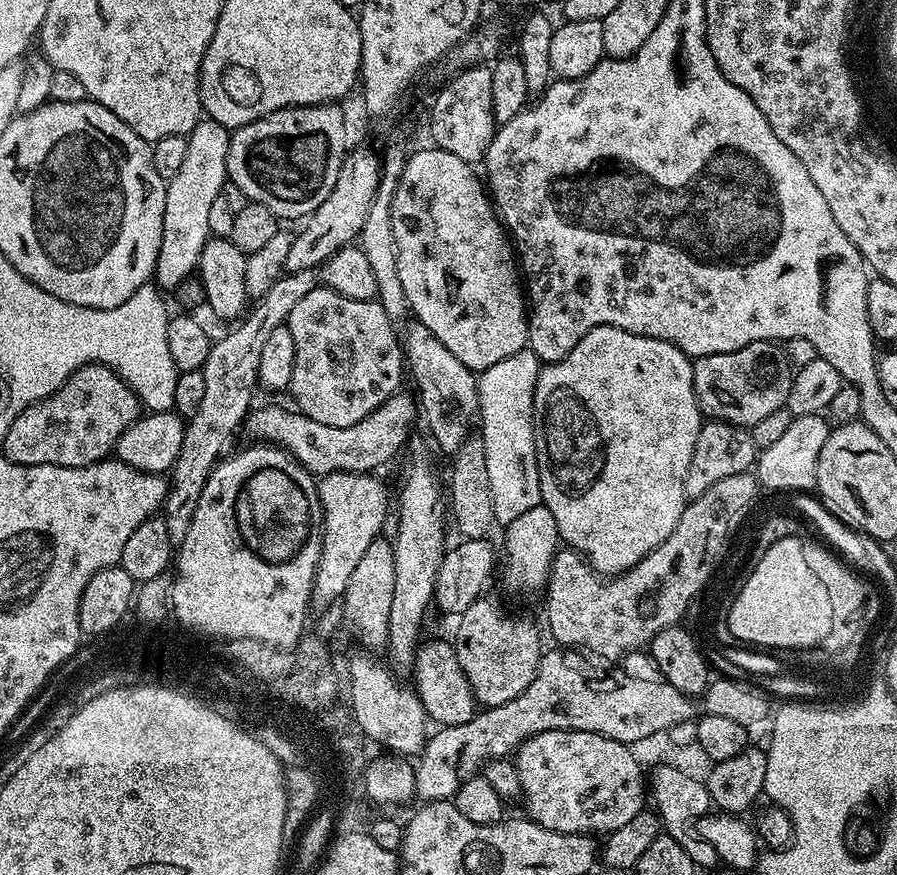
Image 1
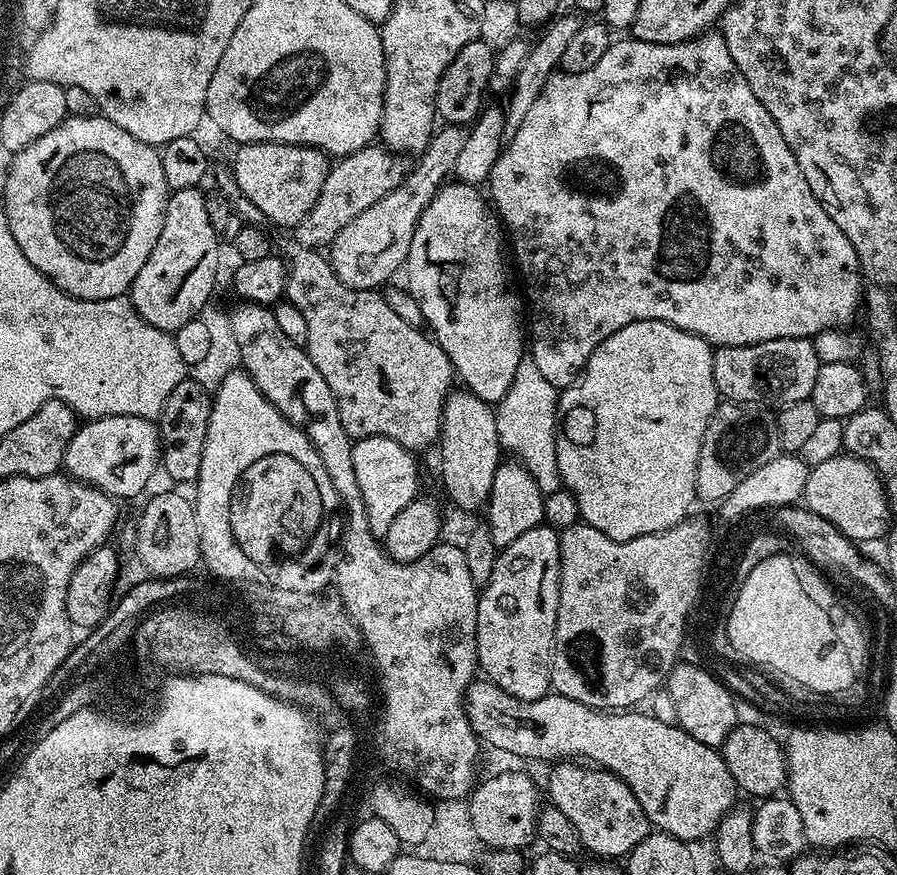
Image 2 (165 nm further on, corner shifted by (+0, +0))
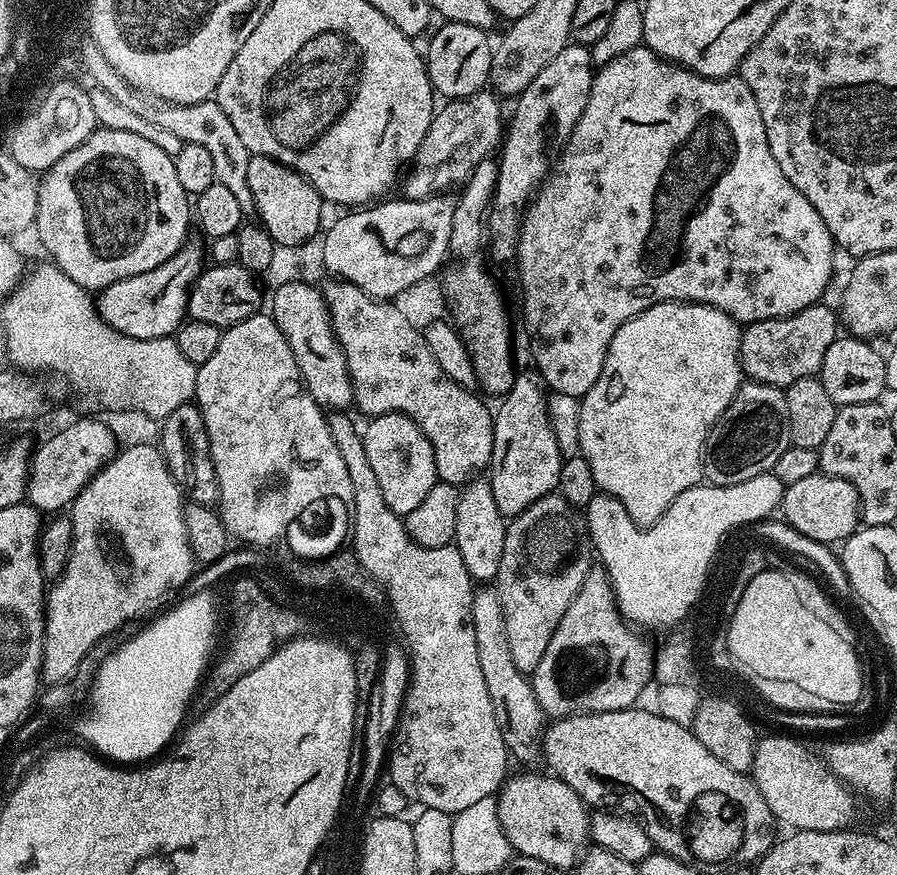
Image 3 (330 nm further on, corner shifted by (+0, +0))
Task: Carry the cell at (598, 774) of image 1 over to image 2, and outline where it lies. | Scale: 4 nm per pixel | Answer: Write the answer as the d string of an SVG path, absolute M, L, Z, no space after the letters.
M560 762L553 768L556 769L553 770L552 777L548 780L547 799L555 808L562 810L562 814L566 814L566 818L570 818L574 830L578 830L581 845L585 849L589 848L592 851L589 853L593 857L627 857L628 853L634 850L634 846L638 846L638 842L642 842L642 838L648 836L650 831L648 815L642 810L638 798L634 798L630 786L626 786L626 782L622 782L622 778L618 778L614 773L609 772L607 768L589 766L584 762Z

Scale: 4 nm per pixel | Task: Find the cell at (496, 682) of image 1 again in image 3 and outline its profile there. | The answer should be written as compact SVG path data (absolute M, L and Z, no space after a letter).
M558 494L543 496L534 506L522 510L522 514L511 517L506 527L506 542L502 546L502 562L498 566L494 586L502 598L502 614L506 618L506 642L510 642L510 654L514 654L514 666L525 674L530 674L542 662L562 614L574 602L578 590L588 573L594 568L594 549L587 531L579 523L577 509Z

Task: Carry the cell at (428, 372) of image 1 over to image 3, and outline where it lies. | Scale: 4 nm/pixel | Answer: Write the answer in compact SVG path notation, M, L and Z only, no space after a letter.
M473 478L460 488L458 526L454 546L466 562L466 570L476 582L495 581L502 562L502 546L506 542L506 518L494 502L491 479Z

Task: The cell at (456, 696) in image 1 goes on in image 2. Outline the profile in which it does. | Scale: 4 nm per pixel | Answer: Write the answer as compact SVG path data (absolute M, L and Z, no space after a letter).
M487 678L473 679L471 686L464 692L464 709L477 740L487 747L489 744L500 752L509 752L524 760L568 762L579 758L589 765L607 768L609 772L622 778L626 786L630 786L634 798L638 798L649 821L659 831L669 832L679 840L693 842L692 840L704 840L707 836L709 839L737 803L736 783L734 778L730 778L730 770L726 770L726 762L720 757L719 751L686 734L686 730L682 730L677 723L658 722L658 718L647 711L601 710L555 694L537 700L519 700L514 698L514 694L506 694L506 690Z

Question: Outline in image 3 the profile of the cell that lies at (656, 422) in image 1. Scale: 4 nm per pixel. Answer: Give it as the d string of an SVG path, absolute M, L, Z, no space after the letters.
M667 300L661 304L650 306L645 312L639 312L630 322L626 322L614 334L608 347L608 353L602 366L602 374L598 374L598 382L590 386L590 390L580 400L580 417L578 418L578 442L580 455L590 462L590 474L594 474L594 482L601 493L618 498L622 506L626 506L626 514L634 523L647 526L653 524L666 509L686 490L701 483L704 474L704 443L710 430L718 422L718 418L730 406L736 391L742 383L740 370L740 334L742 328L737 320L730 318L721 308L709 304L693 304L683 300Z

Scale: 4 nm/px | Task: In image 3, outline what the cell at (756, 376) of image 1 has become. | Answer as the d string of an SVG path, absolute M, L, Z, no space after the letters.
M823 302L811 304L806 310L798 310L798 314L790 314L786 318L770 318L755 320L747 325L740 334L740 370L748 380L757 380L759 384L772 384L775 388L785 389L789 384L798 382L798 378L816 376L822 366L822 358L826 358L826 350L830 350L830 342L838 335L838 316Z

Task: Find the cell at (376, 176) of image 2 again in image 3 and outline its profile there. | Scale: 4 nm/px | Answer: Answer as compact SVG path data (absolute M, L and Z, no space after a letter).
M492 90L470 94L467 100L447 101L443 105L445 108L433 115L430 130L422 146L416 151L416 157L410 162L403 181L403 199L425 200L431 196L451 193L451 188L456 190L464 186L475 167L489 159L501 143L502 131L506 126L506 112L500 109L500 102L501 97Z

